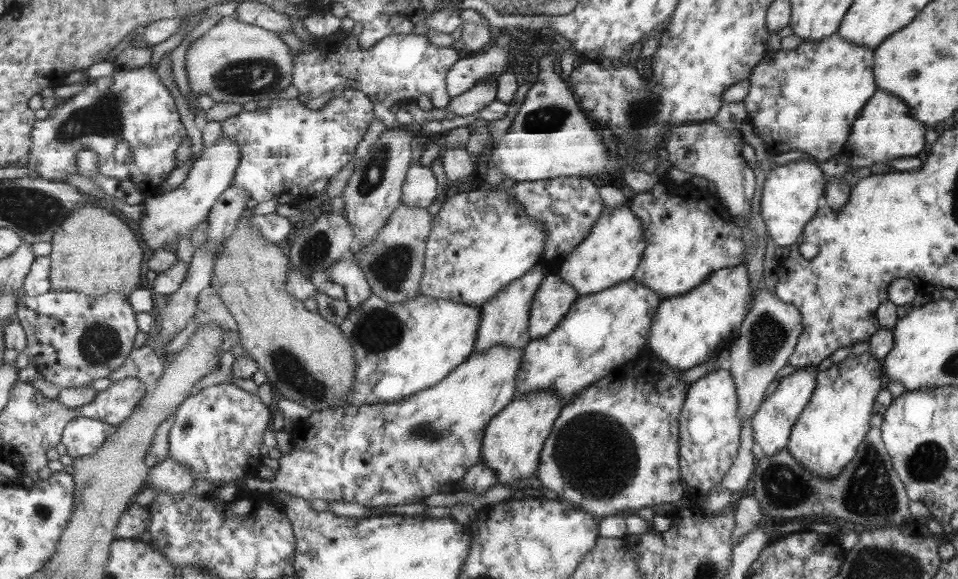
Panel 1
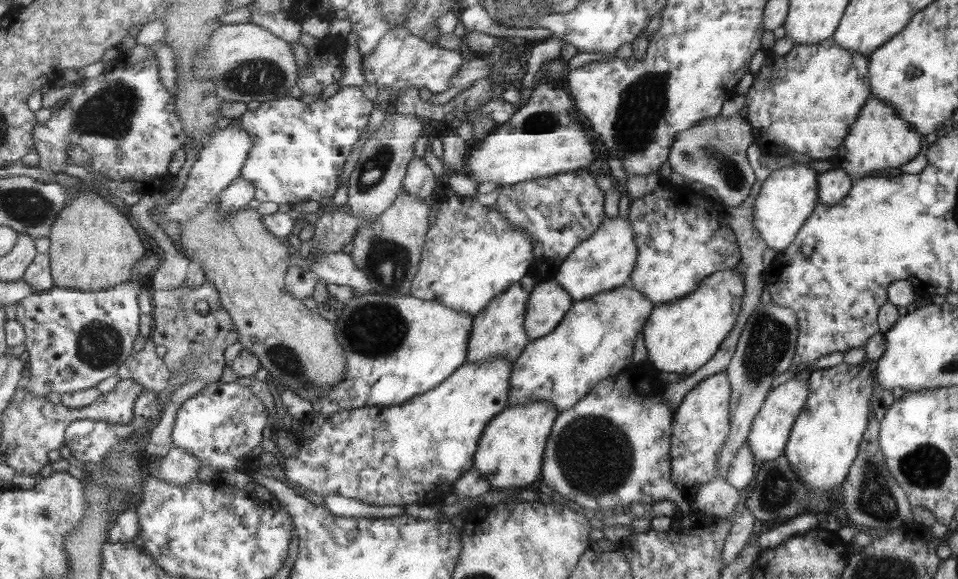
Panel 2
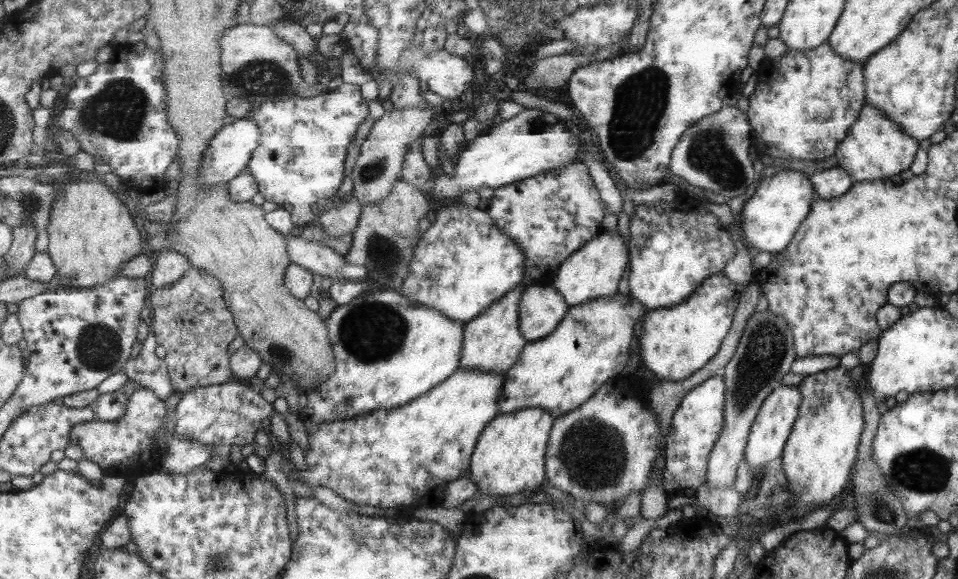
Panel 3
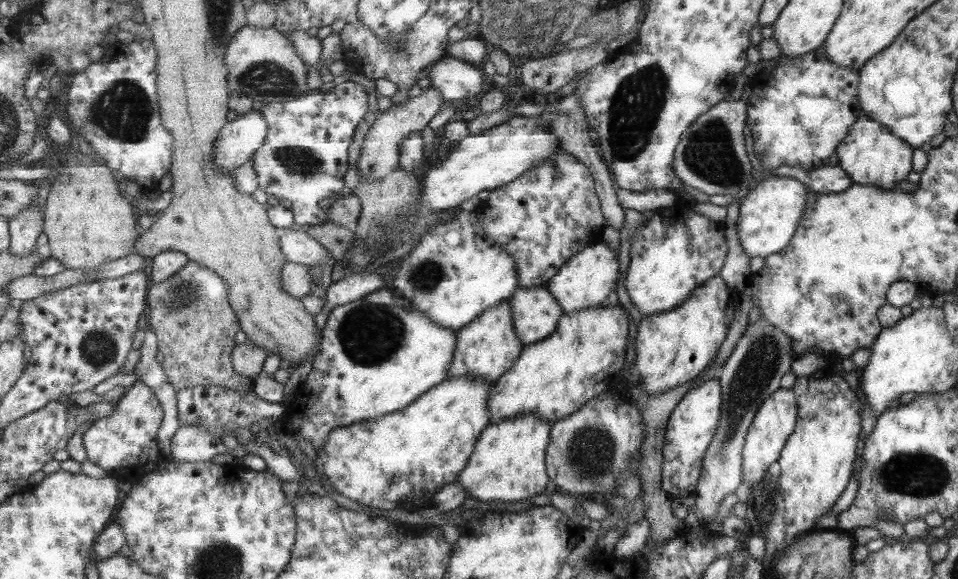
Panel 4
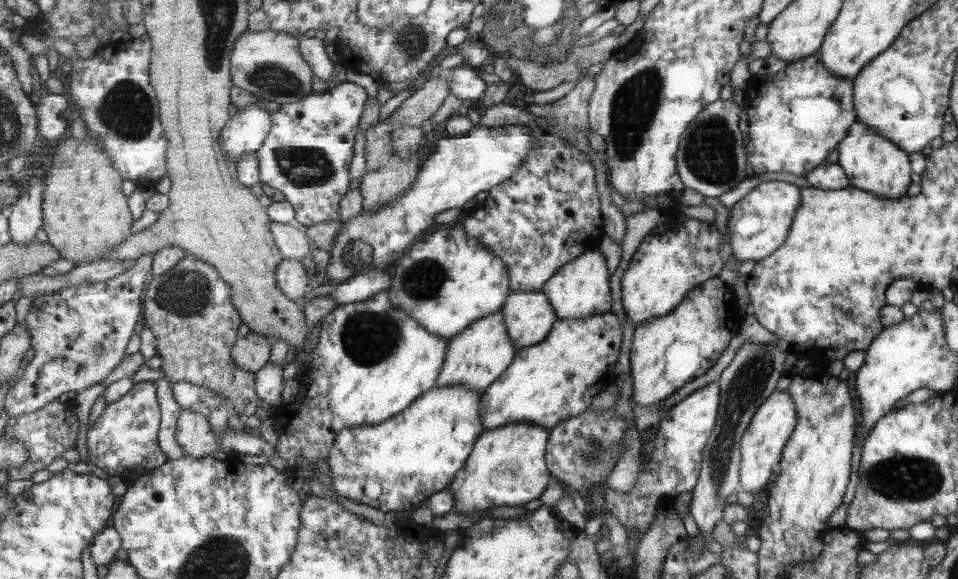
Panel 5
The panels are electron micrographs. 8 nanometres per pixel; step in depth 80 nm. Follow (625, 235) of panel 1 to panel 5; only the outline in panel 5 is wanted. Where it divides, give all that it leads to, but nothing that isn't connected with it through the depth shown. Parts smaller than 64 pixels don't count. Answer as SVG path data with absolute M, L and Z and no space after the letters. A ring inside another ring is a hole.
M597 249L584 252L570 263L559 268L557 274L547 280L540 290L549 300L559 319L581 319L591 315L609 312L609 274L603 254Z

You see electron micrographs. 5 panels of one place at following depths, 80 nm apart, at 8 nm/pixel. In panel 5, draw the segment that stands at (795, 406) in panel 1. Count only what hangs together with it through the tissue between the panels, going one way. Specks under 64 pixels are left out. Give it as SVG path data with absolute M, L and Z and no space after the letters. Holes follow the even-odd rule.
M775 389L755 411L741 440L741 471L739 486L745 492L755 493L771 476L771 466L781 462L783 447L797 426L797 409L790 393Z

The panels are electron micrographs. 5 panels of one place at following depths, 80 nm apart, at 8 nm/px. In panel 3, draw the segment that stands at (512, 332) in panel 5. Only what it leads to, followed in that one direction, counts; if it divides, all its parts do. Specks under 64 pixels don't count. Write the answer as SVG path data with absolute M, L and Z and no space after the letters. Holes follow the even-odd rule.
M551 284L527 285L518 304L518 328L527 341L542 339L555 330L569 305Z

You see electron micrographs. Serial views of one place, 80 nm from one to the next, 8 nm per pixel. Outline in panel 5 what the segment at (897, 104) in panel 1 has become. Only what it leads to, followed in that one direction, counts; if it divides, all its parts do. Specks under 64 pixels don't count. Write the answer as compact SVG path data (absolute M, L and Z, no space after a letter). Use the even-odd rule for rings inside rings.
M858 121L853 123L846 133L846 138L838 143L836 149L837 164L842 168L851 187L872 192L874 195L886 199L895 200L906 195L909 172L912 172L909 170L908 154L886 137L875 133L870 125L864 125Z

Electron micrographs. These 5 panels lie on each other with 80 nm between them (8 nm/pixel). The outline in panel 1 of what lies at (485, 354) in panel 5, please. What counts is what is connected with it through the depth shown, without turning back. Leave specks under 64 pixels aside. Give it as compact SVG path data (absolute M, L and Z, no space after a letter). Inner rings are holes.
M536 263L525 275L521 275L518 279L506 284L497 295L480 304L482 318L479 323L478 336L474 340L474 352L485 351L486 348L499 345L522 350L530 342L529 320L531 303L540 283L549 274L552 274L550 269L545 265Z

